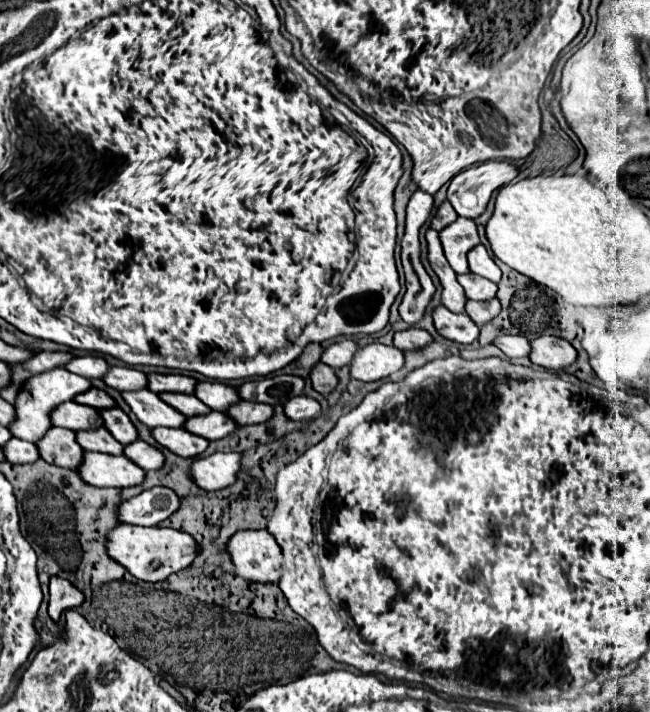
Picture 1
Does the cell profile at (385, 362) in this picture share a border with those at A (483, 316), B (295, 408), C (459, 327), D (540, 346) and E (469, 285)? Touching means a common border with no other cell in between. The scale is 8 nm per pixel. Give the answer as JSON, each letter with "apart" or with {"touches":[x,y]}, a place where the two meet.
{"A":"apart","B":"apart","C":"apart","D":"apart","E":"apart"}

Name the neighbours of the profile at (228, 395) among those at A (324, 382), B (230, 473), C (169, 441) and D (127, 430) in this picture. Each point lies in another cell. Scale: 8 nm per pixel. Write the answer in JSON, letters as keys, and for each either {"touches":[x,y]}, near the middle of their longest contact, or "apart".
{"A":"apart","B":"apart","C":"apart","D":"apart"}

